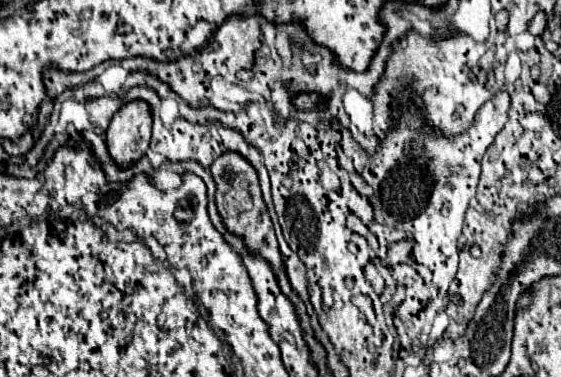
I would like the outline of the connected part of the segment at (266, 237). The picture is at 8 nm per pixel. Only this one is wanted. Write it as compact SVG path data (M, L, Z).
M244 181L248 189L252 189L252 213L242 213L240 217L222 217L226 227L232 233L238 233L244 237L244 243L250 251L258 251L264 259L270 261L274 267L274 273L278 277L280 287L284 285L284 279L288 279L282 253L278 249L278 241L274 235L274 227L266 209L266 203L260 193L260 183L258 181Z

